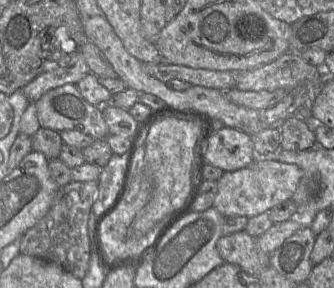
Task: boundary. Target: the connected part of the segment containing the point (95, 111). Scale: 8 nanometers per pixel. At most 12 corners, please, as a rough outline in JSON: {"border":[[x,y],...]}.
{"border":[[76,84],[35,102],[40,126],[110,134],[102,107]]}

